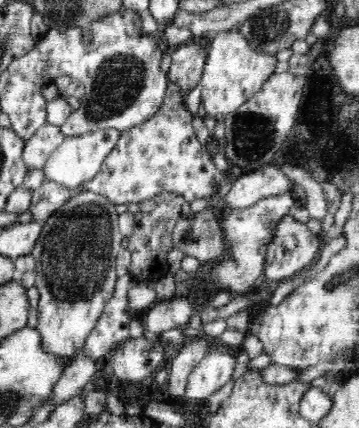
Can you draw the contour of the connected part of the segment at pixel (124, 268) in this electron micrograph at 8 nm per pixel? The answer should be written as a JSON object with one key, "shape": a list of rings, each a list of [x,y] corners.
{"shape":[[[121,249],[117,254],[117,281],[115,293],[105,304],[104,312],[97,320],[85,347],[81,353],[95,360],[102,358],[107,352],[125,340],[130,339],[131,317],[127,306],[127,291],[139,285],[139,281],[129,272],[133,258],[128,249]]]}

